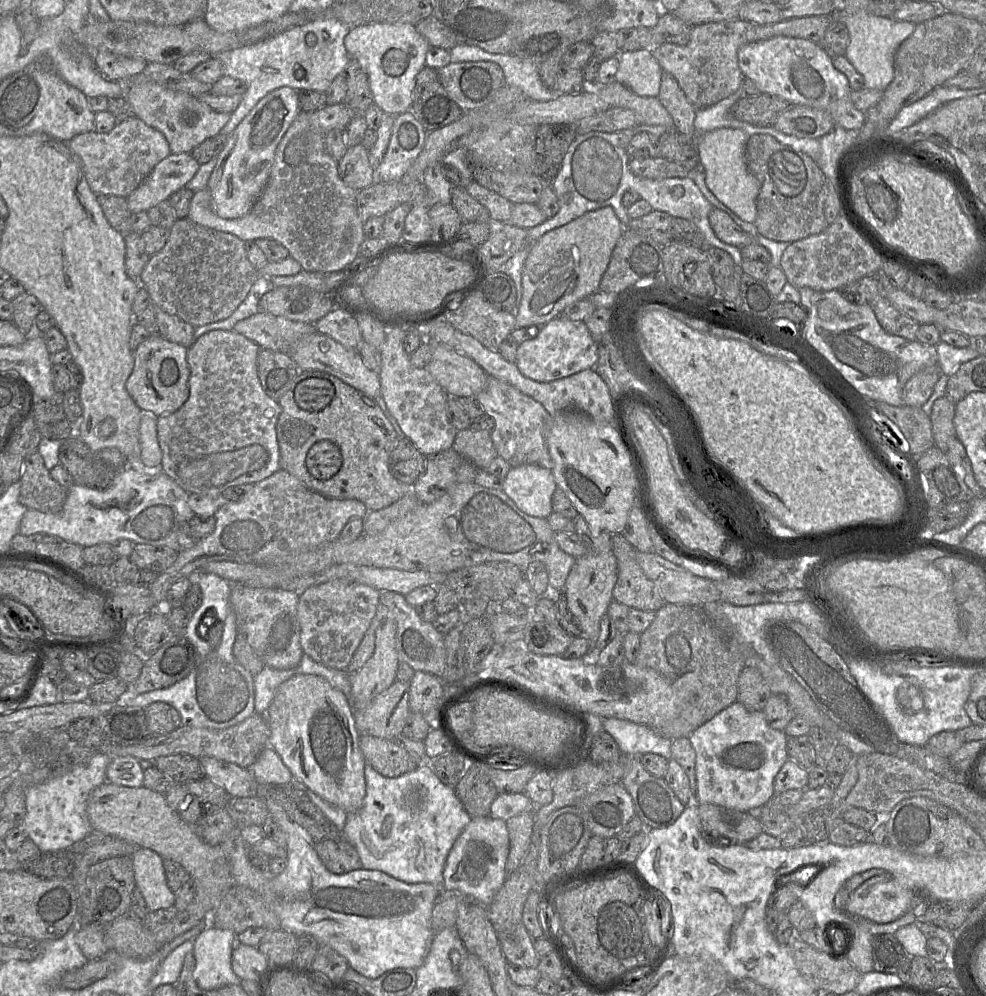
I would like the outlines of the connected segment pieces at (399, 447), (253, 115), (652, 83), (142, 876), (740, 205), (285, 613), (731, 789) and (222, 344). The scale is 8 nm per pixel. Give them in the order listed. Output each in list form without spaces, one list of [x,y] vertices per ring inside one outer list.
[[[408,438],[399,439],[392,450],[389,466],[392,475],[410,489],[426,469],[427,457]]]
[[[274,89],[256,103],[228,136],[207,183],[218,216],[236,219],[252,209],[268,181],[276,147],[300,111],[295,89]]]
[[[651,49],[620,52],[616,81],[638,96],[657,97],[662,69]]]
[[[137,848],[131,858],[136,889],[143,895],[149,910],[173,908],[175,893],[168,887],[163,858],[146,848]]]
[[[719,128],[699,136],[698,154],[703,166],[705,183],[716,198],[745,222],[754,223],[759,182],[751,175],[744,159],[749,135],[738,128]]]
[[[231,584],[230,604],[237,621],[237,632],[246,637],[264,666],[288,670],[301,661],[303,650],[300,643],[301,628],[297,616],[300,595],[293,591],[272,588],[248,587]]]
[[[739,701],[724,708],[688,737],[695,751],[696,800],[747,812],[774,797],[774,778],[789,759],[787,735],[771,728],[763,711],[749,711]]]
[[[233,330],[203,334],[187,350],[189,397],[176,412],[158,417],[157,437],[162,451],[161,471],[188,494],[219,500],[225,489],[256,484],[281,469],[276,433],[280,406],[261,387],[257,373],[259,350],[255,342]]]

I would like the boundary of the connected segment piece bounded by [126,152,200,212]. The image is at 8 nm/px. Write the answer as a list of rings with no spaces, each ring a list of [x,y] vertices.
[[[171,153],[161,160],[145,180],[127,196],[131,212],[148,211],[186,186],[200,164],[191,153]]]

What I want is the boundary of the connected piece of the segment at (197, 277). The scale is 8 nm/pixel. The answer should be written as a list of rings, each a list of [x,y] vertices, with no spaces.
[[[178,218],[165,246],[151,255],[140,277],[151,303],[193,327],[228,318],[244,301],[260,276],[237,236],[201,226],[189,218]]]

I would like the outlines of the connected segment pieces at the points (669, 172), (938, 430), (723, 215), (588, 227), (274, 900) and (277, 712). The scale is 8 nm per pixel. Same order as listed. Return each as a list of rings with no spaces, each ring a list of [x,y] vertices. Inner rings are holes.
[[[658,156],[656,158],[631,158],[630,171],[648,179],[685,178],[689,171],[682,165]]]
[[[947,396],[938,398],[932,407],[930,421],[934,445],[946,453],[949,441],[956,437],[953,418],[956,405]]]
[[[713,207],[708,218],[711,228],[722,242],[738,248],[757,243],[756,236],[740,228],[726,212]]]
[[[610,206],[586,212],[571,222],[542,235],[531,247],[522,272],[522,300],[515,316],[515,328],[543,326],[557,317],[567,306],[589,298],[599,290],[599,284],[609,264],[623,227]]]
[[[263,800],[269,811],[270,816],[276,825],[284,832],[287,842],[287,865],[285,870],[276,876],[271,876],[271,879],[262,886],[262,893],[258,893],[264,901],[269,905],[269,907],[276,913],[280,919],[281,929],[292,933],[294,935],[301,936],[308,934],[313,936],[319,945],[328,945],[334,949],[341,956],[346,958],[349,966],[360,973],[361,975],[370,978],[376,979],[382,974],[393,970],[393,969],[406,969],[406,968],[418,968],[420,967],[431,946],[433,938],[435,936],[432,927],[431,927],[431,918],[432,910],[436,902],[437,896],[440,895],[440,887],[435,887],[429,883],[417,883],[417,884],[408,884],[403,881],[400,881],[382,871],[378,870],[366,870],[358,869],[353,870],[344,874],[334,874],[330,872],[319,859],[314,844],[310,842],[308,837],[304,834],[303,828],[300,828],[298,824],[293,823],[289,820],[284,809],[271,800]]]
[[[294,675],[277,689],[265,714],[272,747],[294,777],[331,805],[347,814],[362,807],[366,794],[365,759],[347,697],[323,677]]]

